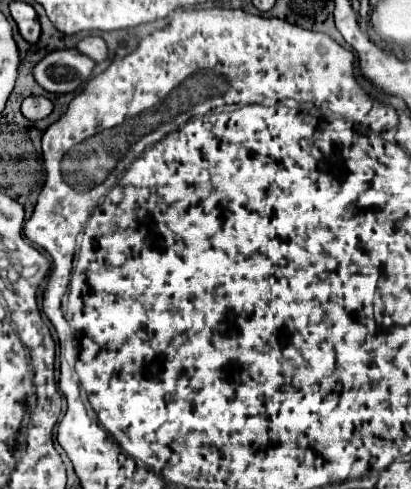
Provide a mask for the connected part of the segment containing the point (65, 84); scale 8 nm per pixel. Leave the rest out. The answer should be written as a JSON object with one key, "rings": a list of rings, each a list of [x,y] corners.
{"rings":[[[57,49],[35,65],[33,77],[49,93],[71,93],[87,83],[93,67],[95,61],[77,49]]]}

